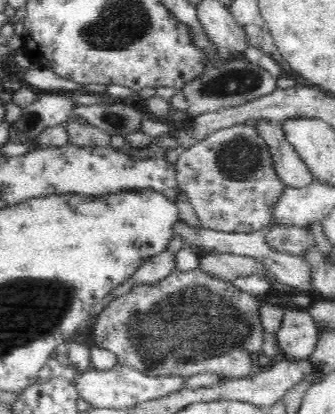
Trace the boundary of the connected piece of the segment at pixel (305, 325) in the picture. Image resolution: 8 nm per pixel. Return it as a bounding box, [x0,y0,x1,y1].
[275,307,317,360]

